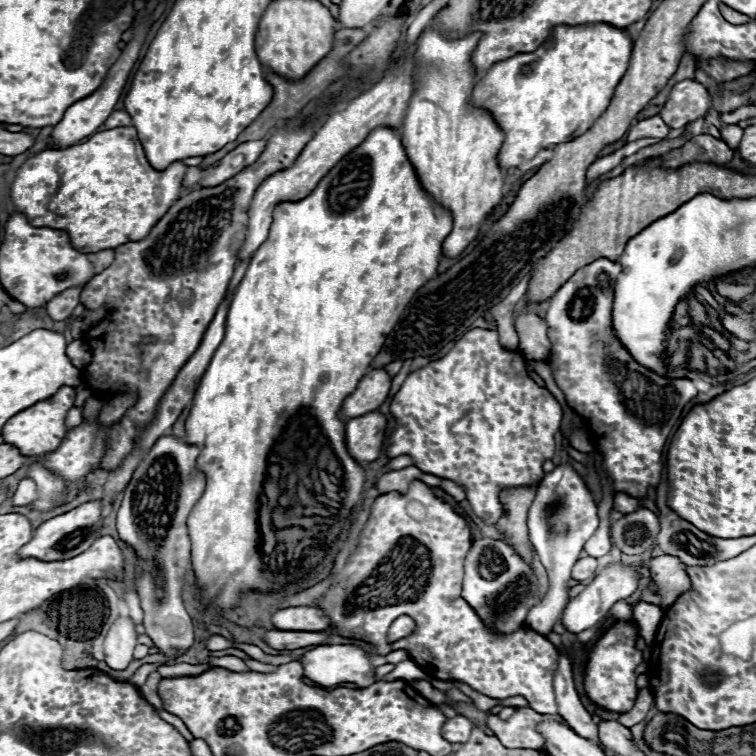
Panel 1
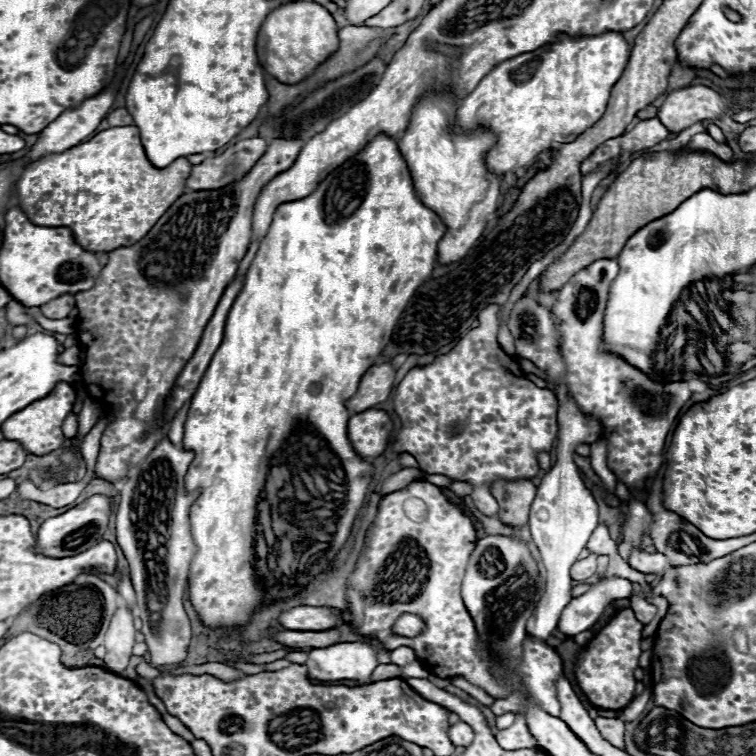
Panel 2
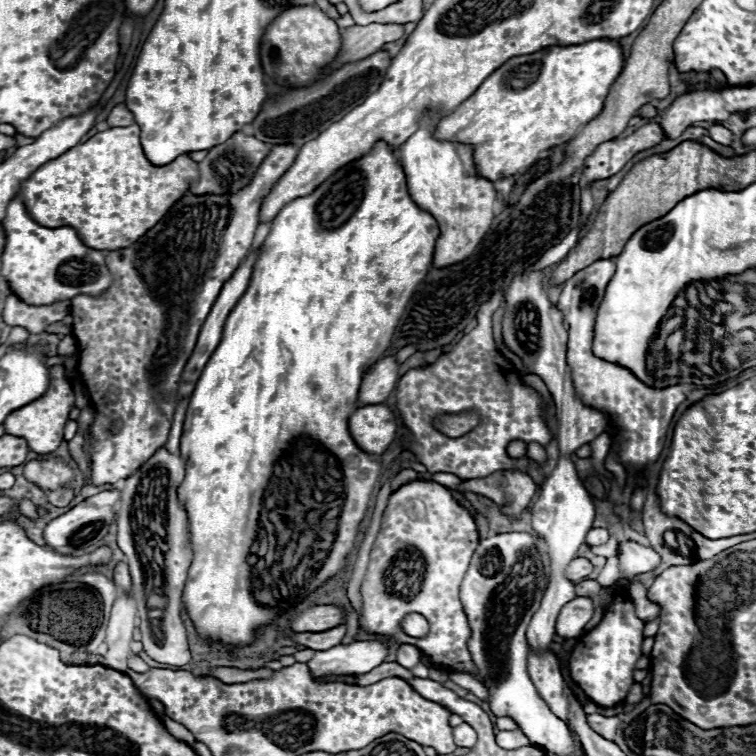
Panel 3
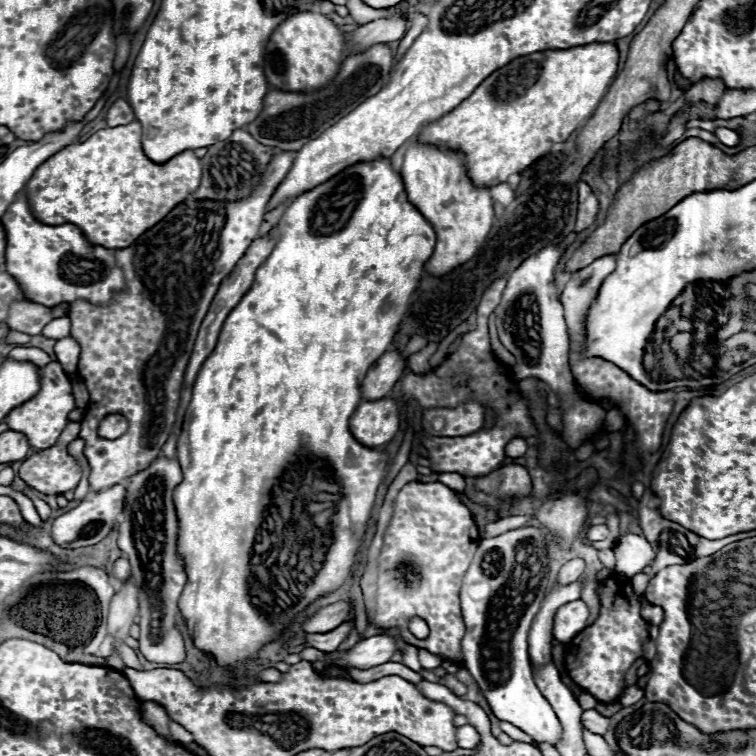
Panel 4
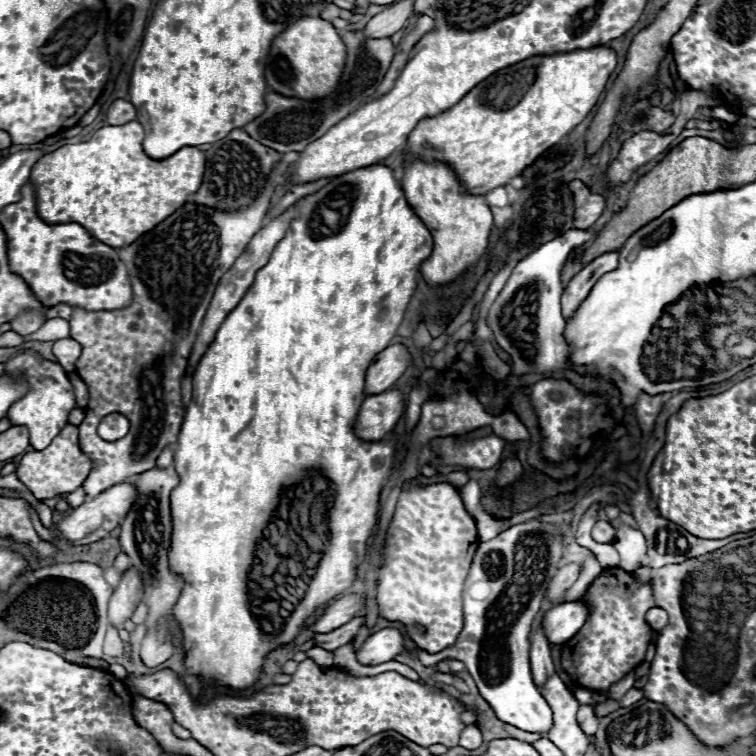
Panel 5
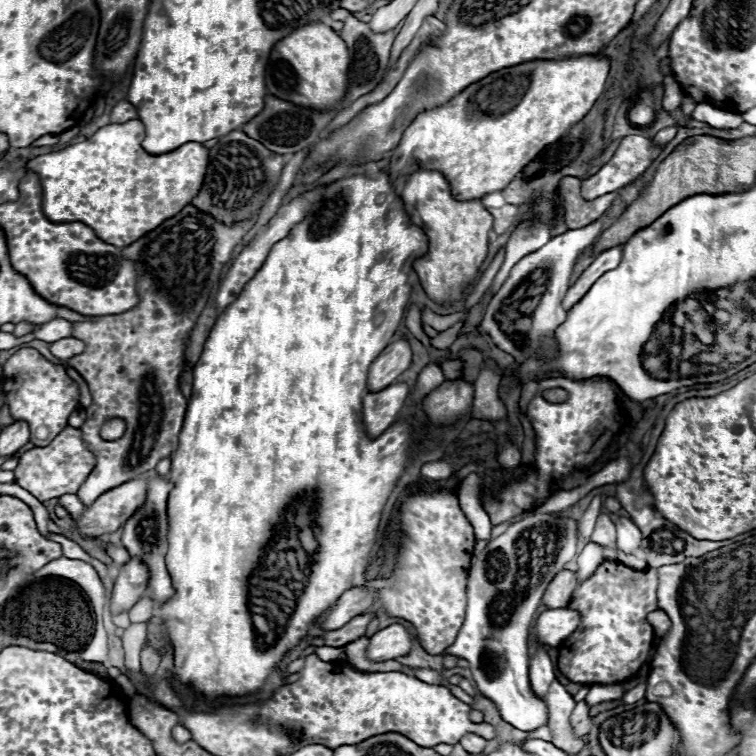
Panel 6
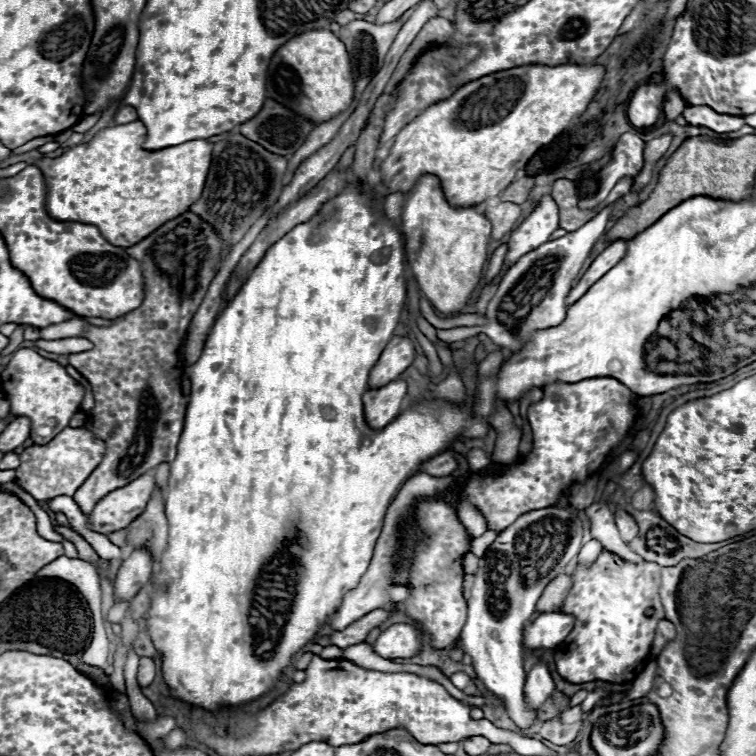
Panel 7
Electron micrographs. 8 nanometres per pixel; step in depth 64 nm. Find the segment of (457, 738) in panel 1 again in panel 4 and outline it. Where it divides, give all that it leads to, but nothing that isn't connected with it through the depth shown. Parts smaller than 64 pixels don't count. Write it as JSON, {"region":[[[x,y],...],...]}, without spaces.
{"region":[[[470,724],[460,726],[456,736],[458,736],[458,746],[460,746],[460,748],[476,748],[478,742],[480,742],[480,734],[478,734],[476,728],[470,726]]]}

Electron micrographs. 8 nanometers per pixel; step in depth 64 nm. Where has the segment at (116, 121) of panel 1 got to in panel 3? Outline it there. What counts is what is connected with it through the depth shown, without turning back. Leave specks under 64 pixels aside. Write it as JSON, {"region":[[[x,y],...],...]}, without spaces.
{"region":[[[116,104],[116,106],[112,108],[112,112],[108,114],[106,122],[108,122],[112,128],[114,128],[114,126],[130,126],[130,124],[134,124],[134,116],[132,116],[132,112],[130,112],[124,104]]]}

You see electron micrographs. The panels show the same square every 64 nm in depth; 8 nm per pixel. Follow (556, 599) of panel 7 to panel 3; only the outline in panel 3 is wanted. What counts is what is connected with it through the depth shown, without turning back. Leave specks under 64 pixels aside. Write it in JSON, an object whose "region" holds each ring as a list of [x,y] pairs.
{"region":[[[574,558],[568,566],[566,566],[566,578],[570,578],[570,582],[582,582],[588,574],[592,572],[592,564],[586,558]]]}

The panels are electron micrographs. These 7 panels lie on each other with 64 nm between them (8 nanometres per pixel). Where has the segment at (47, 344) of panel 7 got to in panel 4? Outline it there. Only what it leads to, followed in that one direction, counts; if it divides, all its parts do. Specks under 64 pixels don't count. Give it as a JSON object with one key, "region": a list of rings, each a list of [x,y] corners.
{"region":[[[62,338],[56,342],[54,346],[54,352],[56,352],[56,360],[62,364],[64,372],[66,374],[74,374],[76,372],[76,364],[78,364],[78,358],[80,358],[80,346],[74,338]]]}

